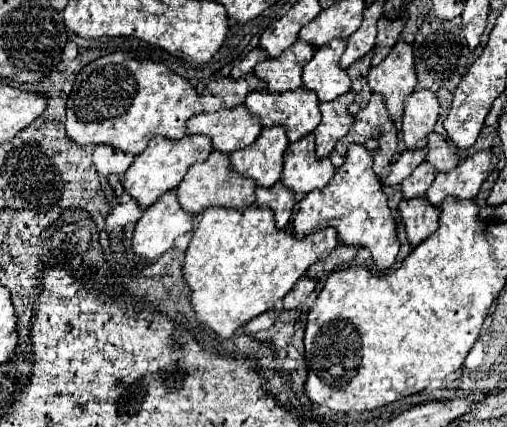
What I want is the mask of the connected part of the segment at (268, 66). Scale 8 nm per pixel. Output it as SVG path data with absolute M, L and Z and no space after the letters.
M298 39L280 57L266 59L254 67L254 75L268 83L268 91L294 91L302 87L302 69L312 59L312 43Z

